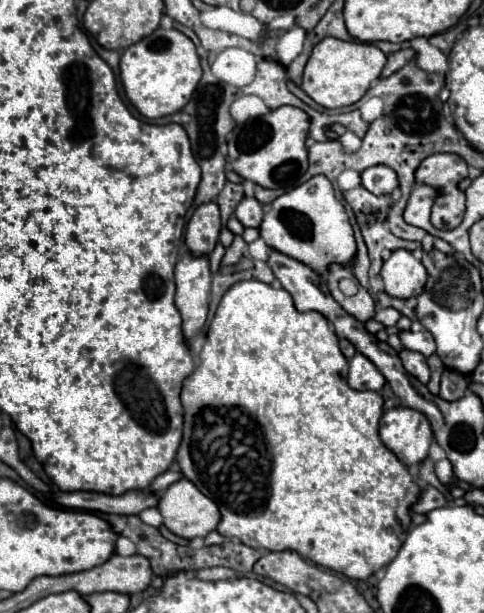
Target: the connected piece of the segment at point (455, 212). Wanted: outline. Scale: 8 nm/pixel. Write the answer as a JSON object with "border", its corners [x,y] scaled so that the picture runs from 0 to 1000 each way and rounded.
{"border":[[[901,250],[901,253],[888,253],[880,256],[860,282],[860,299],[876,299],[876,302],[888,302],[905,312],[901,325],[897,325],[897,338],[893,338],[893,367],[901,374],[938,374],[950,367],[955,354],[959,354],[959,328],[963,328],[963,318],[959,312],[946,305],[946,299],[967,289],[967,269],[955,256],[946,253],[934,253],[934,250]]]}

